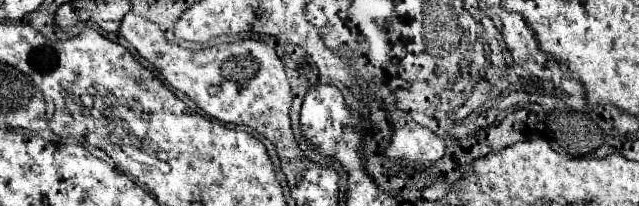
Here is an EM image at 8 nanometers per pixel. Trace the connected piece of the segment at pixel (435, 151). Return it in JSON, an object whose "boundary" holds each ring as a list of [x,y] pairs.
{"boundary":[[[396,106],[388,110],[394,122],[394,136],[384,148],[388,160],[408,160],[420,164],[432,164],[444,156],[444,140],[438,138],[428,128],[416,124],[408,114]]]}

